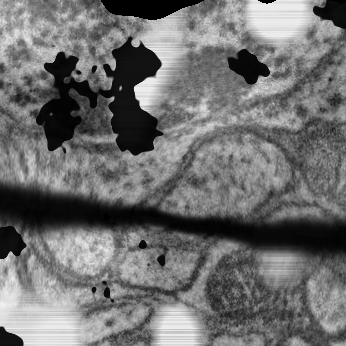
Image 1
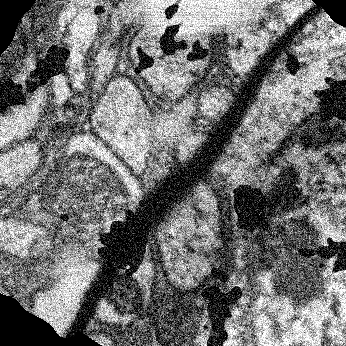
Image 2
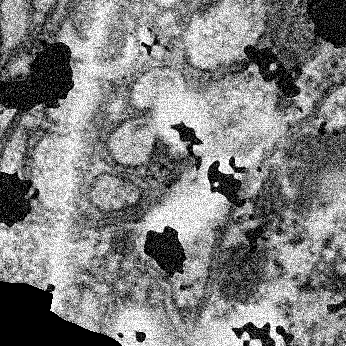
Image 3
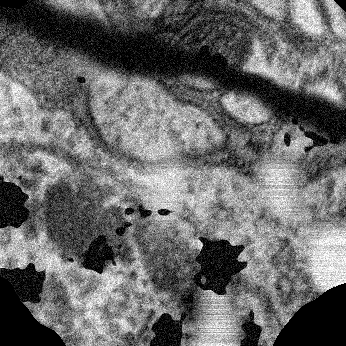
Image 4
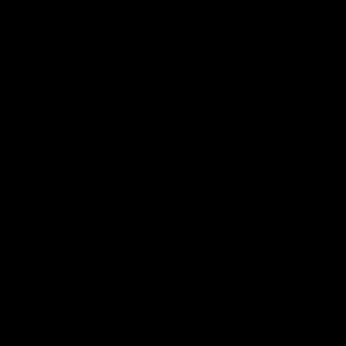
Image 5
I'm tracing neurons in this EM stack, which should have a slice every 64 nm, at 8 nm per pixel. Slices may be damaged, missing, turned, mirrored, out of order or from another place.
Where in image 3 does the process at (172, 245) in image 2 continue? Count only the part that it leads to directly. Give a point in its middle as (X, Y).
(228, 113)

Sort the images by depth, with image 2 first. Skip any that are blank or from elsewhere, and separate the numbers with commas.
2, 3, 1, 4

